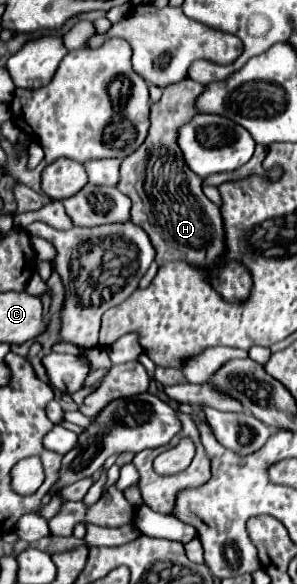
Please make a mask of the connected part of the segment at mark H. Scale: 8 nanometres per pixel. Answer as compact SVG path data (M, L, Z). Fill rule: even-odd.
M185 79L181 85L163 89L161 101L151 105L151 129L145 143L121 163L121 185L117 189L133 201L131 221L139 227L143 225L143 231L149 235L157 251L157 265L163 265L171 259L183 259L197 267L211 269L217 293L221 293L225 301L243 301L249 295L249 271L241 263L219 265L223 263L225 253L223 219L219 207L203 195L203 179L187 167L177 145L179 129L187 125L193 115L197 115L195 99L203 91L205 85L193 79Z

